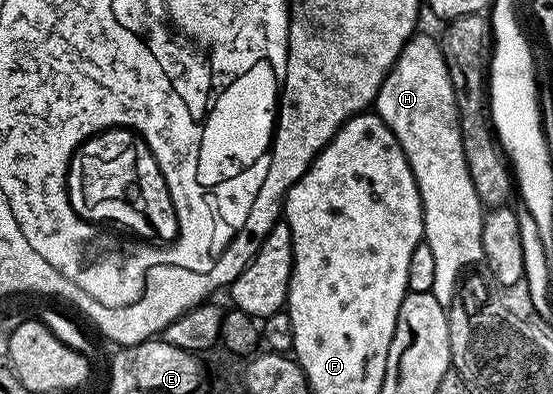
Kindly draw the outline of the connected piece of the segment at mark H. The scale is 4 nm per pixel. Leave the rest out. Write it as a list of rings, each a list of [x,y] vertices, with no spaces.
[[[416,35],[408,41],[381,83],[373,109],[389,127],[389,131],[397,135],[397,143],[401,143],[401,151],[405,151],[405,159],[415,176],[419,198],[423,204],[423,241],[429,247],[429,251],[433,251],[434,278],[430,292],[437,299],[437,303],[445,307],[450,306],[451,300],[455,298],[457,286],[464,276],[463,269],[483,261],[481,231],[485,206],[479,200],[473,187],[473,179],[469,175],[459,130],[459,112],[455,110],[453,83],[449,79],[449,71],[443,58],[442,44],[436,38],[434,41],[431,37]]]

